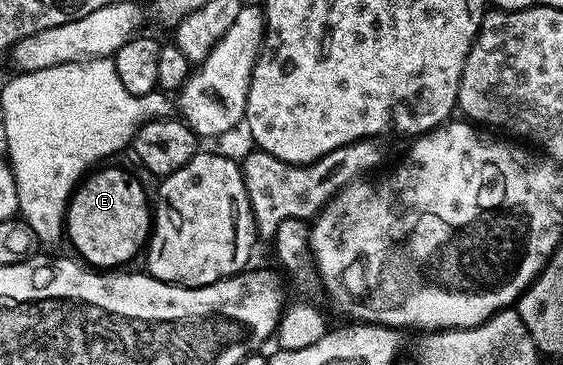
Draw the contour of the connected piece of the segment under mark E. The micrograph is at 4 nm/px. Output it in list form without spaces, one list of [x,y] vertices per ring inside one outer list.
[[[103,167],[85,175],[72,192],[66,216],[66,239],[72,242],[75,254],[85,264],[96,269],[120,269],[131,264],[128,262],[139,251],[141,254],[154,215],[150,210],[150,196],[138,185],[131,170]]]

